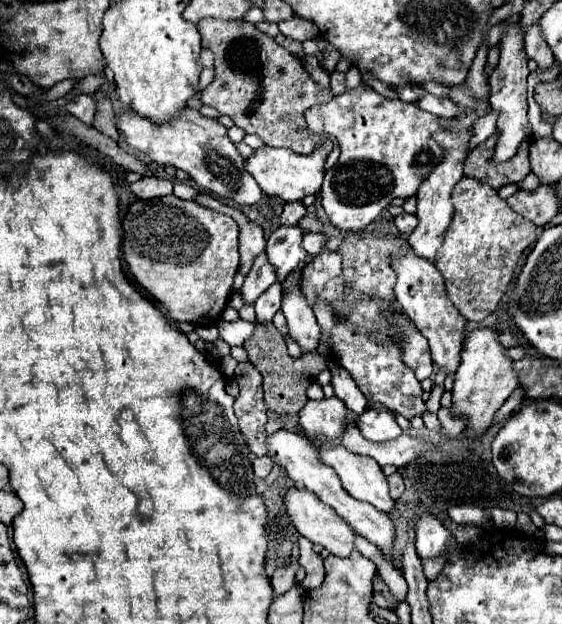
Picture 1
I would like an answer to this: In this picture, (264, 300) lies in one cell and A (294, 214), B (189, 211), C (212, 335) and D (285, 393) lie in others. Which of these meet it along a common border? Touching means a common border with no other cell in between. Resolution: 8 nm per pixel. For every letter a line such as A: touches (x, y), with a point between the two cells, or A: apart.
A: apart
B: apart
C: apart
D: touches (264, 321)

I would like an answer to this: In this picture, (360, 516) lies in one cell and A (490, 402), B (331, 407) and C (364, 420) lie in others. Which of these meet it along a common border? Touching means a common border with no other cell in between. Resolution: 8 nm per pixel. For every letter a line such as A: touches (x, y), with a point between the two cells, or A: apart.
A: apart
B: touches (307, 437)
C: apart

